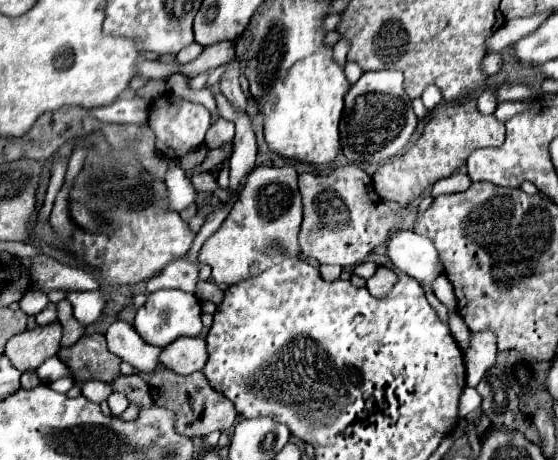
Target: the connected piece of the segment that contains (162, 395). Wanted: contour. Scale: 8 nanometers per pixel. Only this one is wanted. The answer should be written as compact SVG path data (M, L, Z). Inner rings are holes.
M159 368L151 374L149 386L151 386L153 402L157 406L167 406L169 410L175 412L175 430L183 436L195 438L195 436L207 436L215 430L223 432L223 430L229 430L235 424L235 420L239 418L231 400L227 400L221 392L215 392L209 386L203 372L193 372L189 376L181 376L167 368L165 370Z

